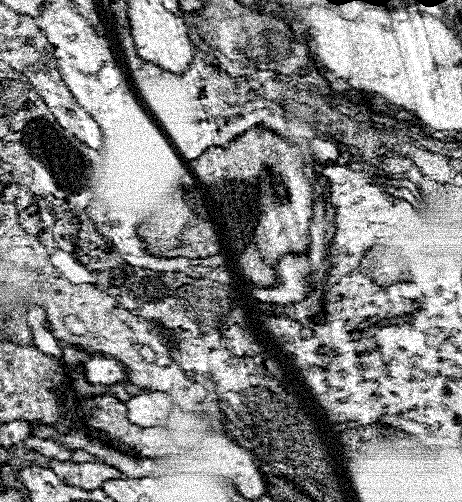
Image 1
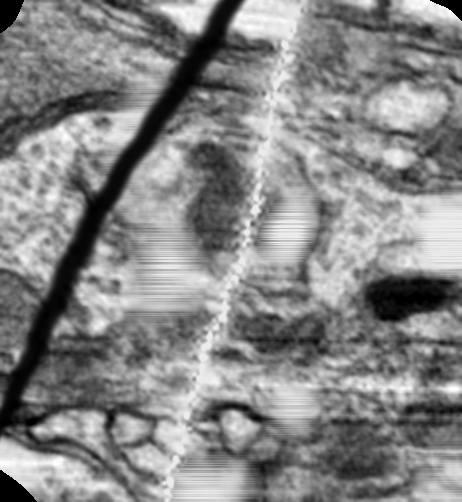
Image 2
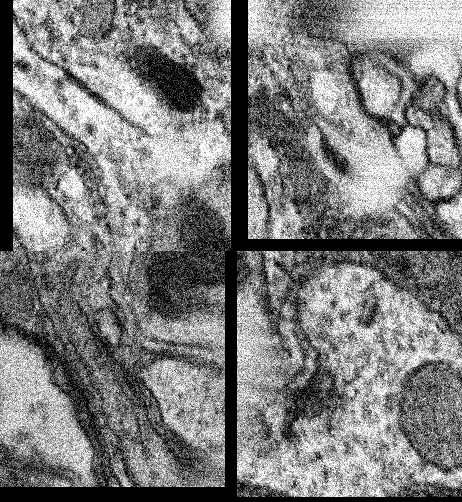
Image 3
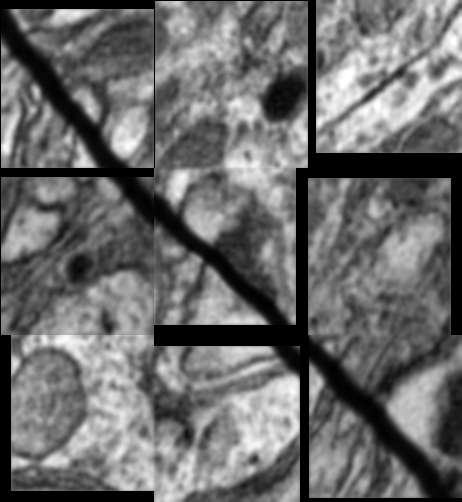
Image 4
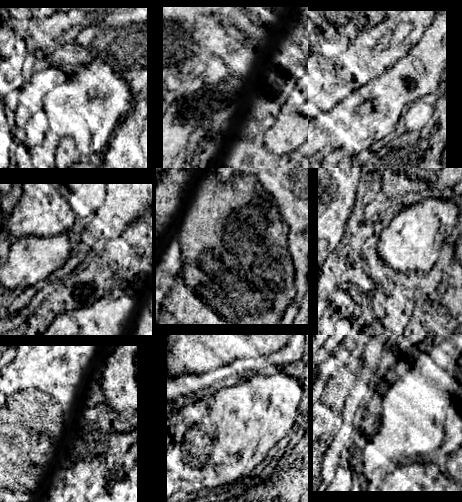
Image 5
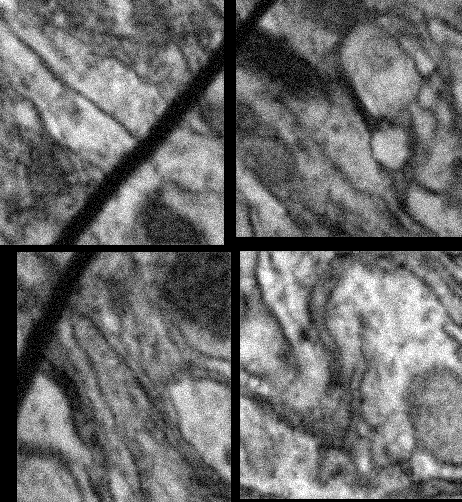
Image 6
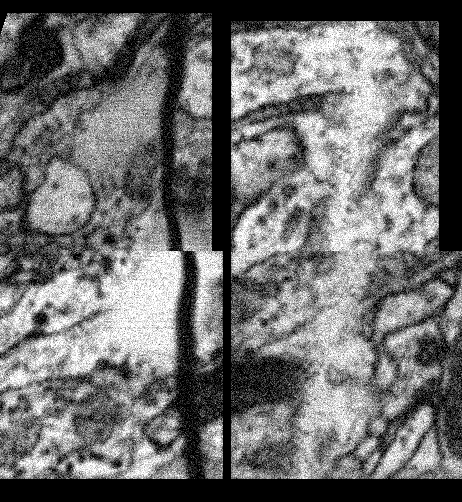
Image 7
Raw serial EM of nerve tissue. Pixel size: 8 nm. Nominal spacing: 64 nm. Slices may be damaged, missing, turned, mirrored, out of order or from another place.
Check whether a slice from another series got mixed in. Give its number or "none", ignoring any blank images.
none

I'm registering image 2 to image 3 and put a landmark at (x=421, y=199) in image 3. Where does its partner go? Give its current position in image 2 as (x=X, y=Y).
(x=123, y=407)

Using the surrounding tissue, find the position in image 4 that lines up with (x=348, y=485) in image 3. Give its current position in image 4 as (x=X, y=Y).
(x=142, y=467)

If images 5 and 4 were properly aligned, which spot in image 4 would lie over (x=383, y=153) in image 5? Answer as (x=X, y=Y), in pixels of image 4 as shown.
(x=411, y=143)

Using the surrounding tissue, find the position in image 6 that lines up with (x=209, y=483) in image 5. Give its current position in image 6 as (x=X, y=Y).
(x=247, y=482)

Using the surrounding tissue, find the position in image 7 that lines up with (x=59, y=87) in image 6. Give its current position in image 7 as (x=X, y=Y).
(x=24, y=336)

